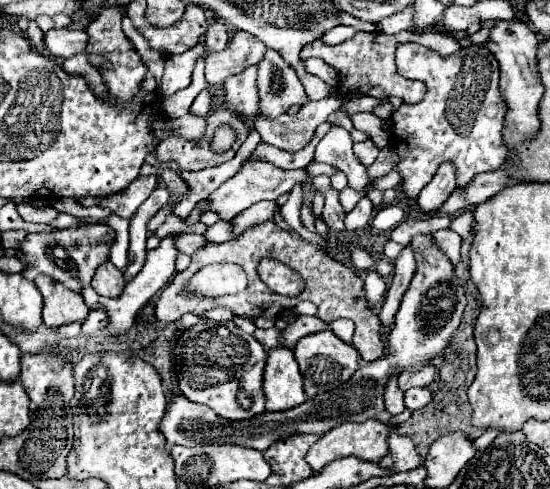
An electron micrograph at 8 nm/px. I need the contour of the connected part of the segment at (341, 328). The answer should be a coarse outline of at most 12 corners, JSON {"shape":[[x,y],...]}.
{"shape":[[346,318],[330,324],[340,340],[352,342],[354,324]]}

